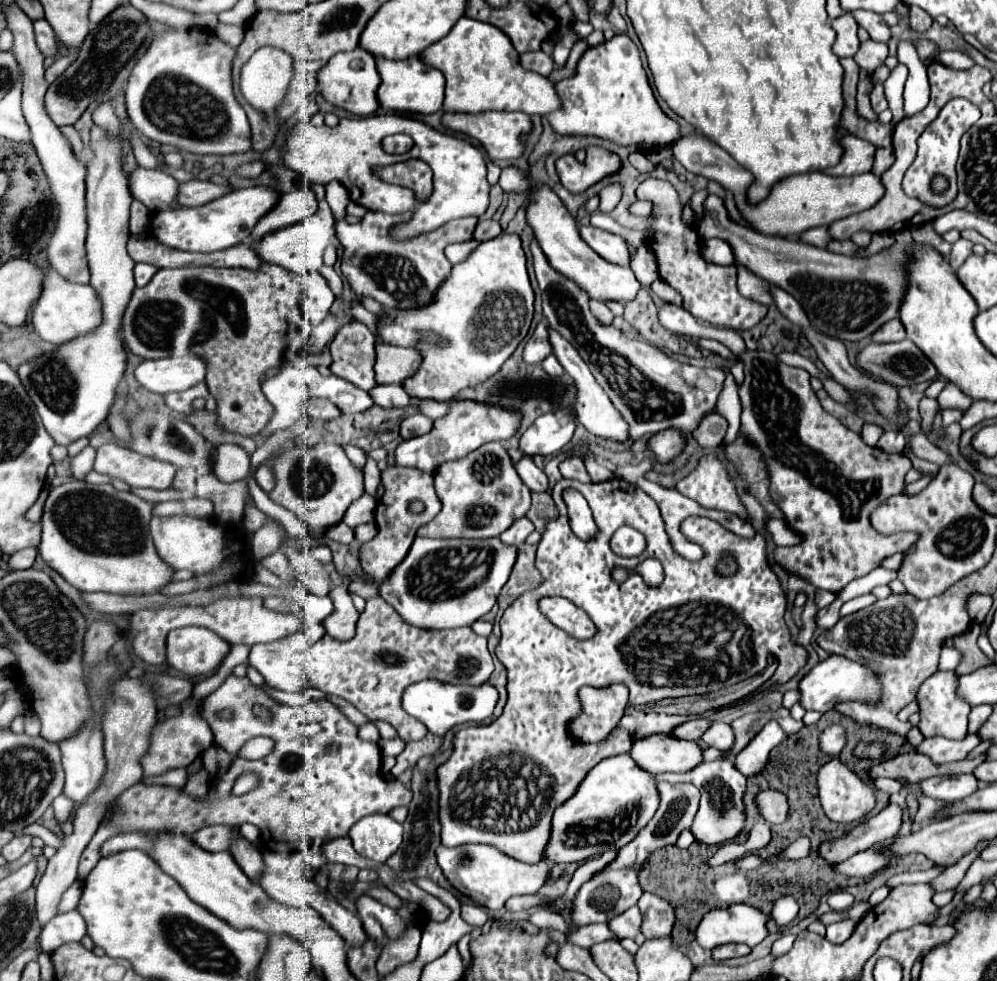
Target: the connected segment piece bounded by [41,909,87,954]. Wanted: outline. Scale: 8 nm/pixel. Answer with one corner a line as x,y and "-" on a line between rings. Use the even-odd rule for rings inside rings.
77,909
57,916
45,926
45,932
41,934
43,952
49,954
65,942
81,942
86,933
86,923

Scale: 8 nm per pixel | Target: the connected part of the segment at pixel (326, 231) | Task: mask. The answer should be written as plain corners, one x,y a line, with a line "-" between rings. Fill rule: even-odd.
317,186
315,190
319,192
319,210
313,216
249,242
249,246
259,254
259,260
277,264
277,266
281,266
289,272
301,274
301,276
307,276
311,270
315,270
321,264
323,250
333,242
333,212
325,202
323,186

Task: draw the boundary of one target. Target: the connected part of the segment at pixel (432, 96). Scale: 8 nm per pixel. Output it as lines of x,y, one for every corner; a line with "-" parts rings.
419,54
405,60
377,58
377,70
383,78
377,94
381,108
395,112
415,112
415,114
433,114
441,110
445,98
445,78
439,70
427,66

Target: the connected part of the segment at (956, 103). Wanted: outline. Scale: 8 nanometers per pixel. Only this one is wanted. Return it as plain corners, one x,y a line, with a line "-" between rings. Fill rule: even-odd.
954,98
951,102
947,102
947,106
939,112
939,116
919,136
917,158
911,164
911,168
905,172
905,178
903,178
903,190
905,190
907,196
919,198
919,200
923,200
925,204
931,204
931,206
945,206
955,198
955,194
957,194
955,162
957,162
957,154
959,154
959,140
977,122
980,116
979,108
965,98
-
935,174
945,176
947,184
949,184
947,190
941,192
941,194
931,190
931,180
933,180

